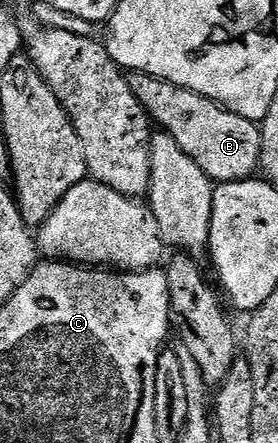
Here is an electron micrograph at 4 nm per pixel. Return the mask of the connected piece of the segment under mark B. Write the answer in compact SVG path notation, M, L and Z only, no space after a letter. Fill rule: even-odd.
M133 73L129 77L129 86L135 91L139 103L150 118L156 124L158 121L161 124L160 128L176 139L179 147L183 147L183 151L187 151L187 155L191 155L199 163L199 167L203 167L203 171L214 183L248 181L256 174L253 172L258 172L261 163L261 127L258 122L243 119L243 115L235 115L230 109L220 105L218 101L212 101L198 93L180 89L170 81L164 81L146 73Z

